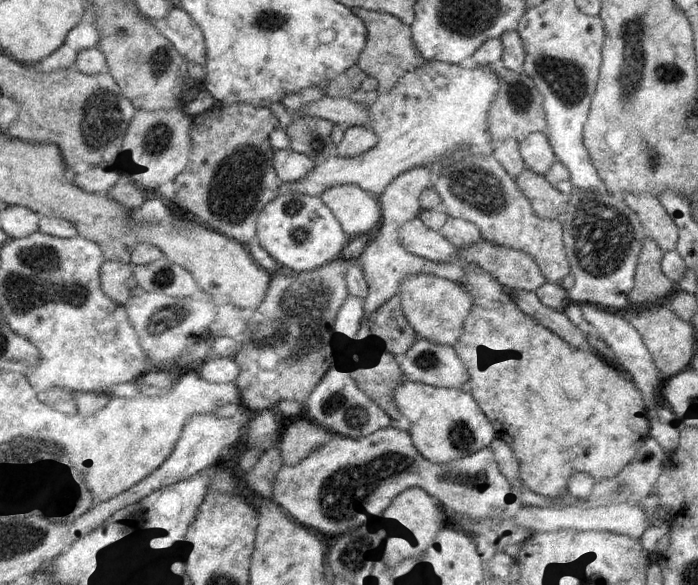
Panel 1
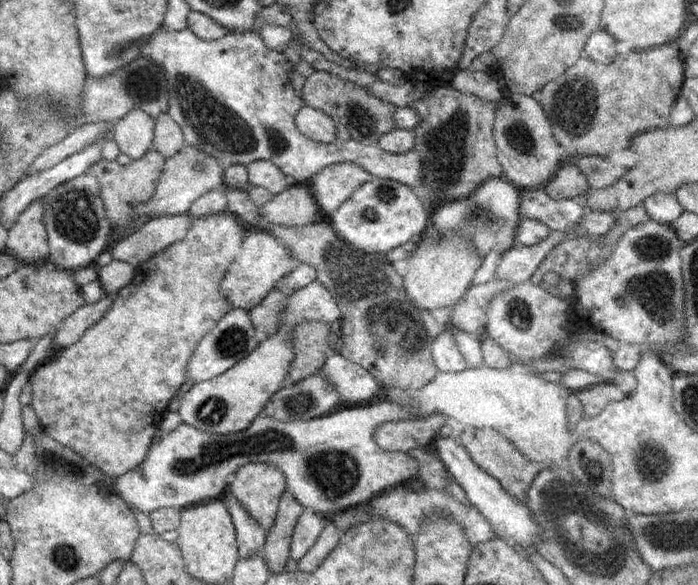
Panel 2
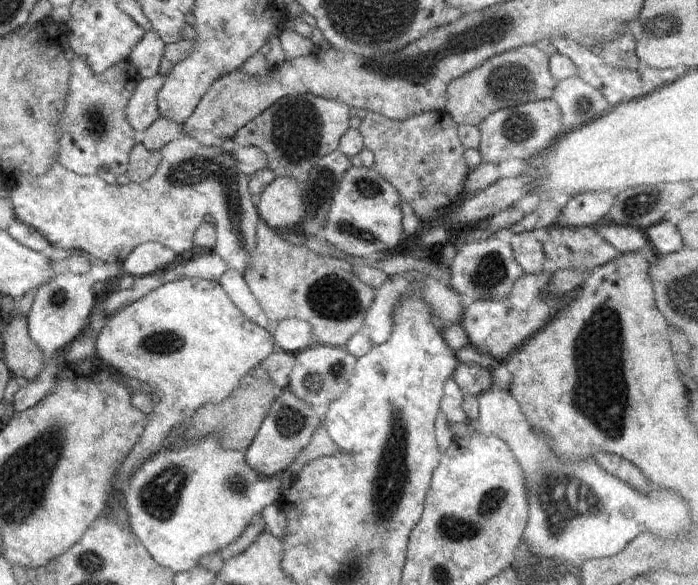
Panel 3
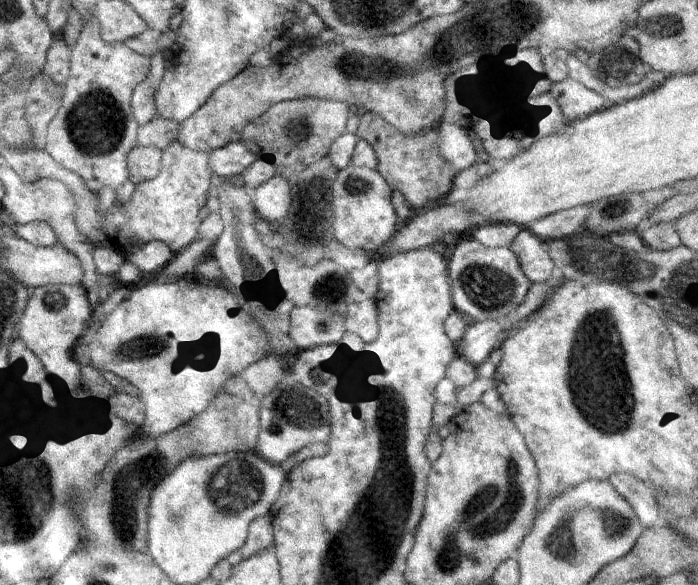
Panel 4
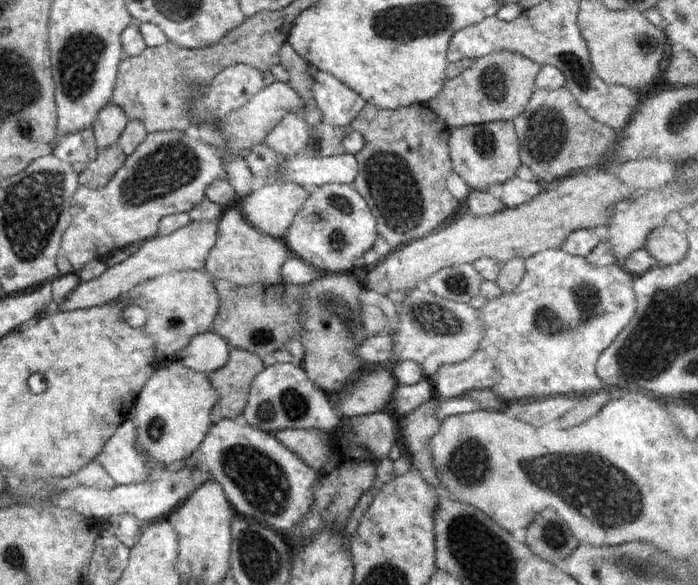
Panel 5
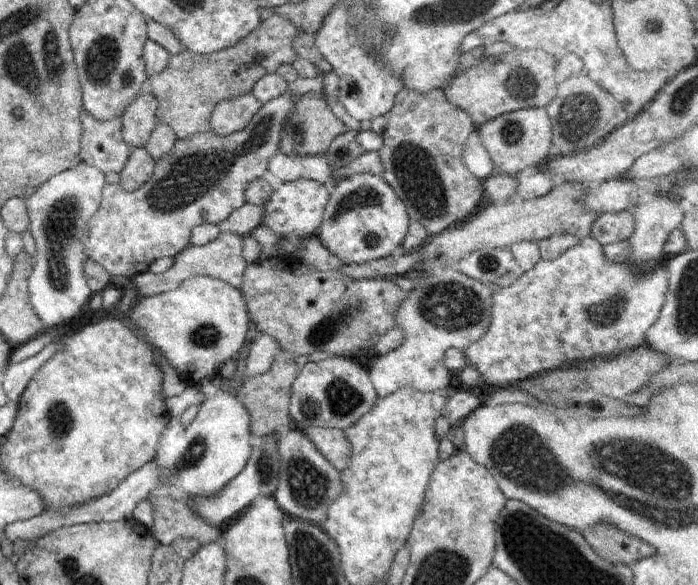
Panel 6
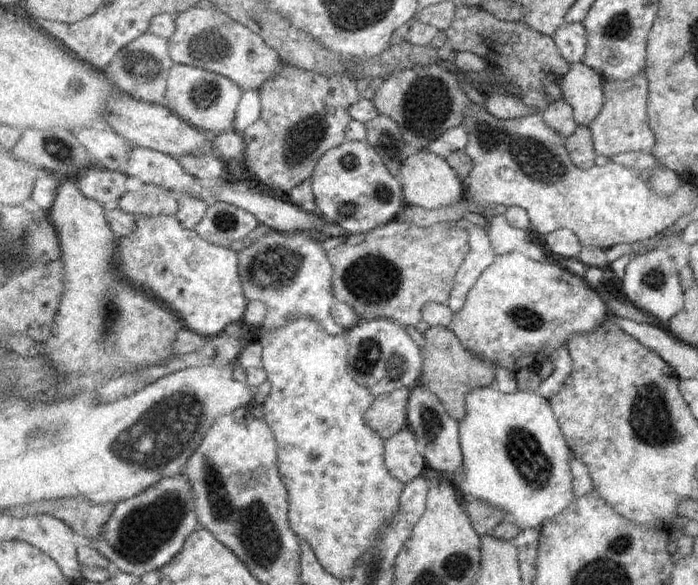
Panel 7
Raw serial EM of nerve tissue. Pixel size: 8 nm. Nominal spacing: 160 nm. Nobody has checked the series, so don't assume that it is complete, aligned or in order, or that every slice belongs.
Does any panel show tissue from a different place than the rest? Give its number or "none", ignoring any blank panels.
none

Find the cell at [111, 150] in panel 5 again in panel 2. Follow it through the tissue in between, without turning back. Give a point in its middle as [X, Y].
[122, 187]

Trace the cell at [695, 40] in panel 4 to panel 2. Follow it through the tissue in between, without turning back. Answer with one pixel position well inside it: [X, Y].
[647, 13]

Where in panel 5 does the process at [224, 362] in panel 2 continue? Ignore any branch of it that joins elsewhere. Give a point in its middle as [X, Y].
[208, 351]

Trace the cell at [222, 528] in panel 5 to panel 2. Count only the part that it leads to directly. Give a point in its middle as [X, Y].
[258, 487]

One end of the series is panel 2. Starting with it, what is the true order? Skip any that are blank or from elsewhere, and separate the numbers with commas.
2, 1, 5, 6, 7, 3, 4

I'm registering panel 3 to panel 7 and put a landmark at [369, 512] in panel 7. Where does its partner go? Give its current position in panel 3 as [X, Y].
[330, 541]

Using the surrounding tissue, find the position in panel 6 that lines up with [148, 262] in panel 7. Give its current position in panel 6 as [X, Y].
[565, 304]

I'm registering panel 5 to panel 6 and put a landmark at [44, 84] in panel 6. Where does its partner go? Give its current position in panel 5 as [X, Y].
[18, 68]

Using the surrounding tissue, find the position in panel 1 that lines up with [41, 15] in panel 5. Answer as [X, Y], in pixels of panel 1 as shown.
[610, 40]

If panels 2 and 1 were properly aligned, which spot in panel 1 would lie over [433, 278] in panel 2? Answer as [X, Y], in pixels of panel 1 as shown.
[239, 293]

